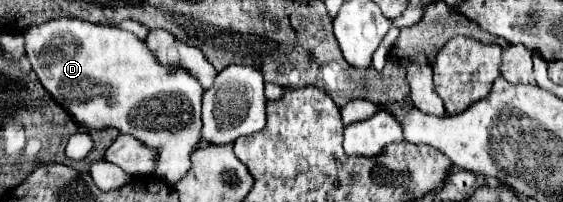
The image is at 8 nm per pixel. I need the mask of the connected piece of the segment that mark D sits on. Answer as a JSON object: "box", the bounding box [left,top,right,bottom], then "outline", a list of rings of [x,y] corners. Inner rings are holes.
{"box":[23,17,201,185],"outline":[[[59,17],[45,21],[41,25],[29,25],[23,31],[25,53],[33,65],[43,87],[71,113],[71,117],[93,129],[117,127],[121,133],[129,133],[147,147],[151,147],[155,155],[153,175],[167,185],[179,183],[191,169],[191,155],[199,149],[201,143],[201,85],[187,75],[183,69],[167,69],[161,67],[147,45],[123,31],[119,27],[107,27],[99,23],[87,23],[85,19],[75,17]]]}

